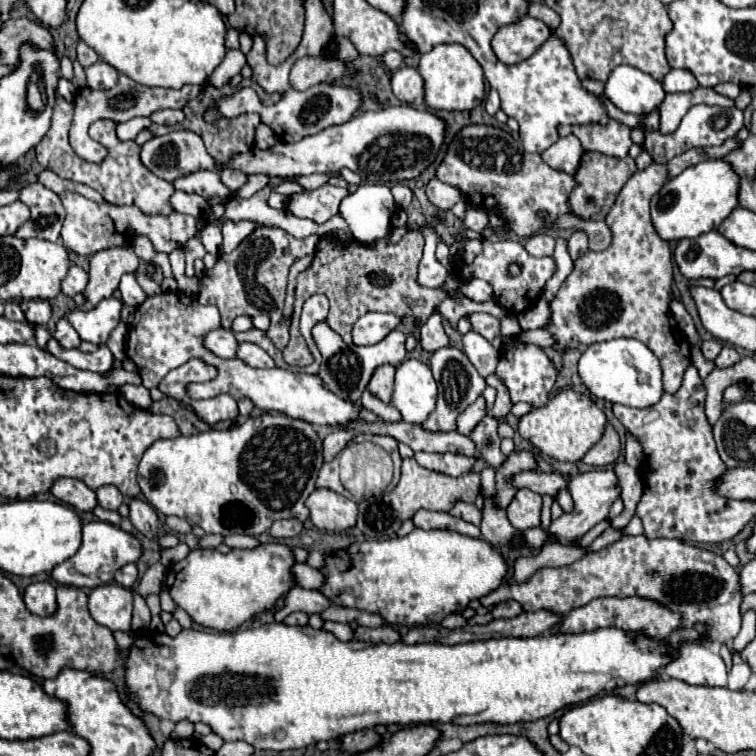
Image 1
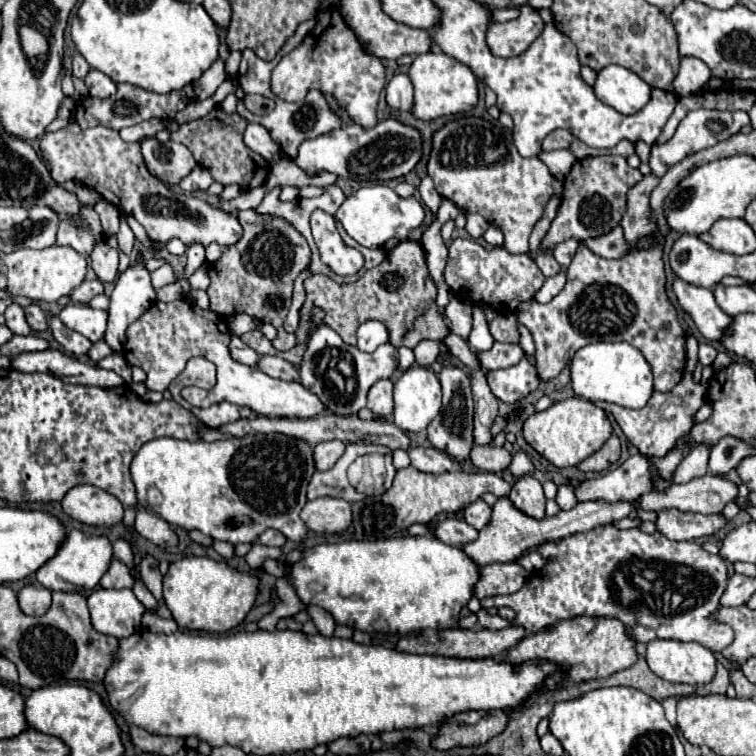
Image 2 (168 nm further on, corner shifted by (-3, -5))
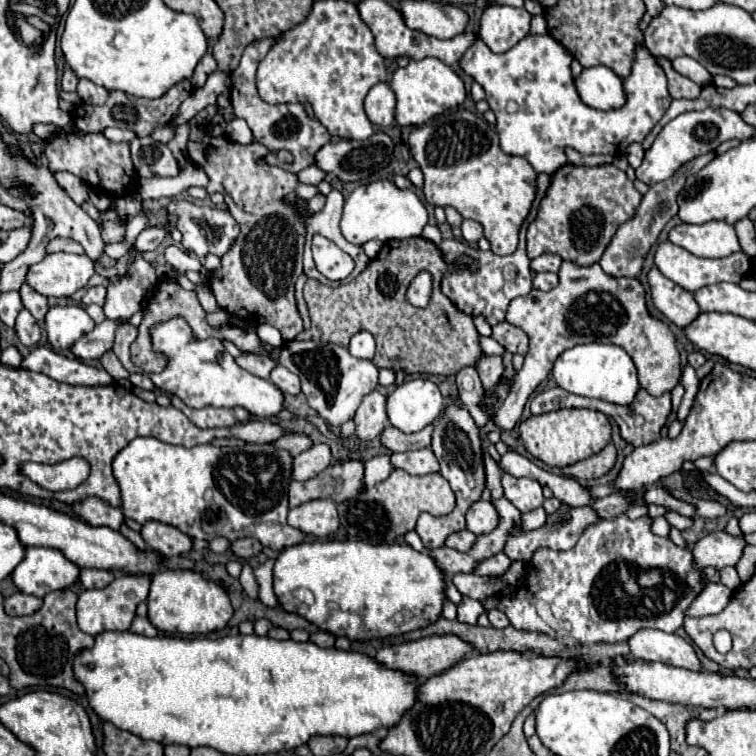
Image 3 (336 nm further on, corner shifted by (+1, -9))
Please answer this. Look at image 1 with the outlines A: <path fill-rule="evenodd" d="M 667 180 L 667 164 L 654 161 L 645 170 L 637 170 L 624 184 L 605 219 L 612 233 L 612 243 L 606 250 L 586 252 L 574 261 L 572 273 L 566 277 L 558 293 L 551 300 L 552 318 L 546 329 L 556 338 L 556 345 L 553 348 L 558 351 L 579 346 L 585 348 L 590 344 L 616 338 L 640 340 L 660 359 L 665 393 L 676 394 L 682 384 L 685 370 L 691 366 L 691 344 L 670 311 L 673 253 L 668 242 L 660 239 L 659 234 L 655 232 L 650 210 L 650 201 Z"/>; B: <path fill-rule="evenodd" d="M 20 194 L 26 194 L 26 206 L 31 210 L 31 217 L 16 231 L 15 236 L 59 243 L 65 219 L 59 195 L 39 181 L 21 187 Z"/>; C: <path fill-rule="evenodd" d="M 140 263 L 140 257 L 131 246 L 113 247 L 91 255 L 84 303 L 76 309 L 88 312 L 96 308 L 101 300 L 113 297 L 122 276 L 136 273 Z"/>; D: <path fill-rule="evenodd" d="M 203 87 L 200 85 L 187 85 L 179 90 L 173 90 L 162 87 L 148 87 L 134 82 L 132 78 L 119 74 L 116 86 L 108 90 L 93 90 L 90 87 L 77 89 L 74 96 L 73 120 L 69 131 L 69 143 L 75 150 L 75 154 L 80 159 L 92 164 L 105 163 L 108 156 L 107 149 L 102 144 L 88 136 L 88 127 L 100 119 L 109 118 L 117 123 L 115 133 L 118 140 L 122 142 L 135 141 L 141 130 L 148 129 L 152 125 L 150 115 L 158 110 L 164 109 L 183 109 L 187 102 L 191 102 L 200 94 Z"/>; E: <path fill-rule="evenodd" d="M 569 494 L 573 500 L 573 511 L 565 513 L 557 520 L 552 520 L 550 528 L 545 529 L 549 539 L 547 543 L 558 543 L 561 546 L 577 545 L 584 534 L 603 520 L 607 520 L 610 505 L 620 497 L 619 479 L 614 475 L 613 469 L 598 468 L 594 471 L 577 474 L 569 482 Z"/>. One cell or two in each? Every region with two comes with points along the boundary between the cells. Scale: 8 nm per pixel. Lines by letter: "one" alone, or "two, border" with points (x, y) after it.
A: one
B: one
C: one
D: two, border (148, 117), (137, 116), (117, 123)
E: one

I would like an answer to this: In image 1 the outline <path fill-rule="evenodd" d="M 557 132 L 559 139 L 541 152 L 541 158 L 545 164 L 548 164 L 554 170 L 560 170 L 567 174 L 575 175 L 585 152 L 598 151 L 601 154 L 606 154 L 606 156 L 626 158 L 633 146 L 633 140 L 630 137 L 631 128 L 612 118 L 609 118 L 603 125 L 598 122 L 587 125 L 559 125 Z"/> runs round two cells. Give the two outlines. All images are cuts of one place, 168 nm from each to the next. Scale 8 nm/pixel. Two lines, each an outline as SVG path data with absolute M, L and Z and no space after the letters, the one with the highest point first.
M609 118L606 123L600 125L598 122L587 125L559 125L557 126L559 137L566 137L569 134L574 134L580 140L581 146L585 152L598 151L606 156L613 156L616 158L626 158L629 156L629 150L633 146L630 133L631 128Z
M570 133L569 136L559 137L552 146L543 150L541 158L554 170L575 175L584 153L578 137Z

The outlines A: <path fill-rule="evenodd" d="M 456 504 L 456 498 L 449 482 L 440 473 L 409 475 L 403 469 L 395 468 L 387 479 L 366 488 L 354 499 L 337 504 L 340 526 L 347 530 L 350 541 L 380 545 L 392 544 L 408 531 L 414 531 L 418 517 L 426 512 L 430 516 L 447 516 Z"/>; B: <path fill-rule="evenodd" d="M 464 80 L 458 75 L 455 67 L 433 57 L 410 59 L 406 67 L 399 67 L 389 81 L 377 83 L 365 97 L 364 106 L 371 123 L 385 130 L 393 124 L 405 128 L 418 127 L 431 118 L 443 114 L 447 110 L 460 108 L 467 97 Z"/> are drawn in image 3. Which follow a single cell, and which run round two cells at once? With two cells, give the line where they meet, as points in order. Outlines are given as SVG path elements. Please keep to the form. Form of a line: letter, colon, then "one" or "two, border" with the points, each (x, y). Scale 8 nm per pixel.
A: one
B: two, border (389, 81), (396, 99), (394, 107), (395, 123)

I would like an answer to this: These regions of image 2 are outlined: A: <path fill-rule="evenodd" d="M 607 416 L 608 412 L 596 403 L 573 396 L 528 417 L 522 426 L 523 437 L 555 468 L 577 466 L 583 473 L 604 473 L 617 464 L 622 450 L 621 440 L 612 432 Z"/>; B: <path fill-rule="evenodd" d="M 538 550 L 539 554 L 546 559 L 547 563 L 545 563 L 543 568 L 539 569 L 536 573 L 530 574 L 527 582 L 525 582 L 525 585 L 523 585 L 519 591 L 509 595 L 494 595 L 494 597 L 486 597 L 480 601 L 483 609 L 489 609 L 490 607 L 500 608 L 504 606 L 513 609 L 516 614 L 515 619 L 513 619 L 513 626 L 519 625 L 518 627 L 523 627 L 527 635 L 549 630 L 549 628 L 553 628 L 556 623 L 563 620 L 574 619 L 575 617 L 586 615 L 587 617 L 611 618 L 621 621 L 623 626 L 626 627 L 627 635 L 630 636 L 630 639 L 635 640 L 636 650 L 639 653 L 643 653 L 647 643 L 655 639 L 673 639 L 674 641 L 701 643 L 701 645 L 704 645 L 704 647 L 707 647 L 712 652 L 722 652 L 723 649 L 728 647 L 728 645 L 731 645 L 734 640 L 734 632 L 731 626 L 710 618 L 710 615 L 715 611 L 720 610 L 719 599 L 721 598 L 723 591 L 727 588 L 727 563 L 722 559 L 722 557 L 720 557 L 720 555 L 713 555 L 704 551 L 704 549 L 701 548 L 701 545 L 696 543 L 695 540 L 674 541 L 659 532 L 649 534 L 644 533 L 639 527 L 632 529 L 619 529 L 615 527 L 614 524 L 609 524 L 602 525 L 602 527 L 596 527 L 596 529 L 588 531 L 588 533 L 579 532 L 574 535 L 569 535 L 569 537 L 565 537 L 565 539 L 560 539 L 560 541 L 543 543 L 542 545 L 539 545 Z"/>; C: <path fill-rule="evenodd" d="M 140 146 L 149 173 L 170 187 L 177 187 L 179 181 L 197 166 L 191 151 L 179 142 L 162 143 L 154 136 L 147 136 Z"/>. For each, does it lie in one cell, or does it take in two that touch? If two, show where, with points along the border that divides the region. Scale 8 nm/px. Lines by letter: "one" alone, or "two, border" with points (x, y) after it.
A: two, border (612, 432), (607, 440), (596, 450), (575, 465)
B: one
C: one

